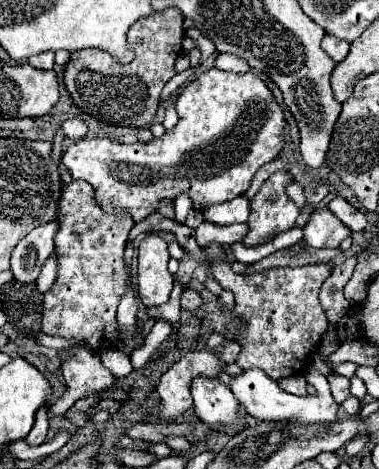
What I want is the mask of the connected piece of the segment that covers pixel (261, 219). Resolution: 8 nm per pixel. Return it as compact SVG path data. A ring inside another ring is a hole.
M277 171L251 199L251 217L247 221L249 233L243 239L243 245L253 247L259 243L267 243L273 239L273 235L293 227L299 215L299 207L285 193L289 181L291 173Z

